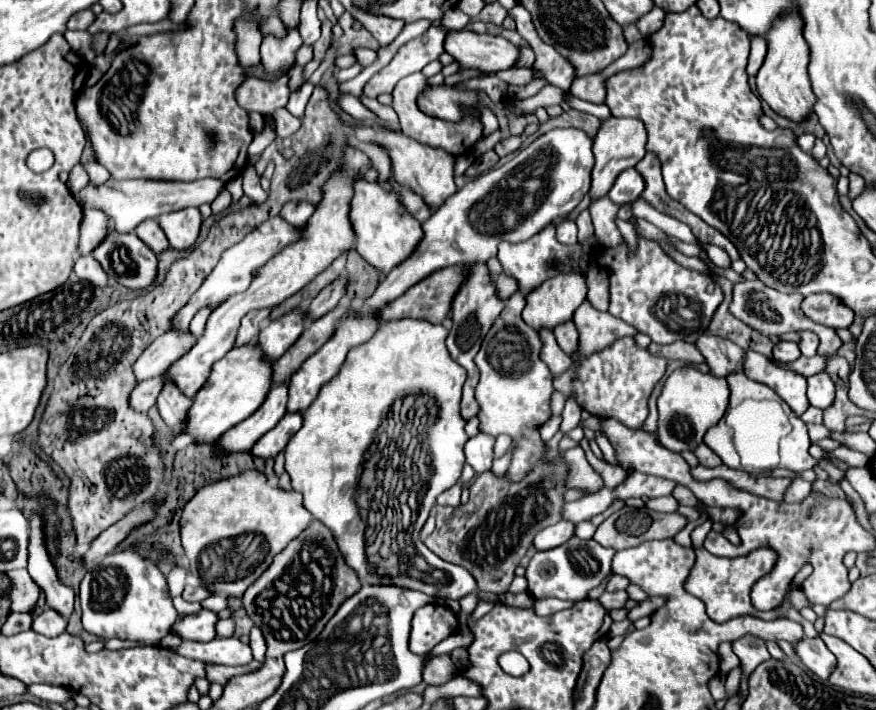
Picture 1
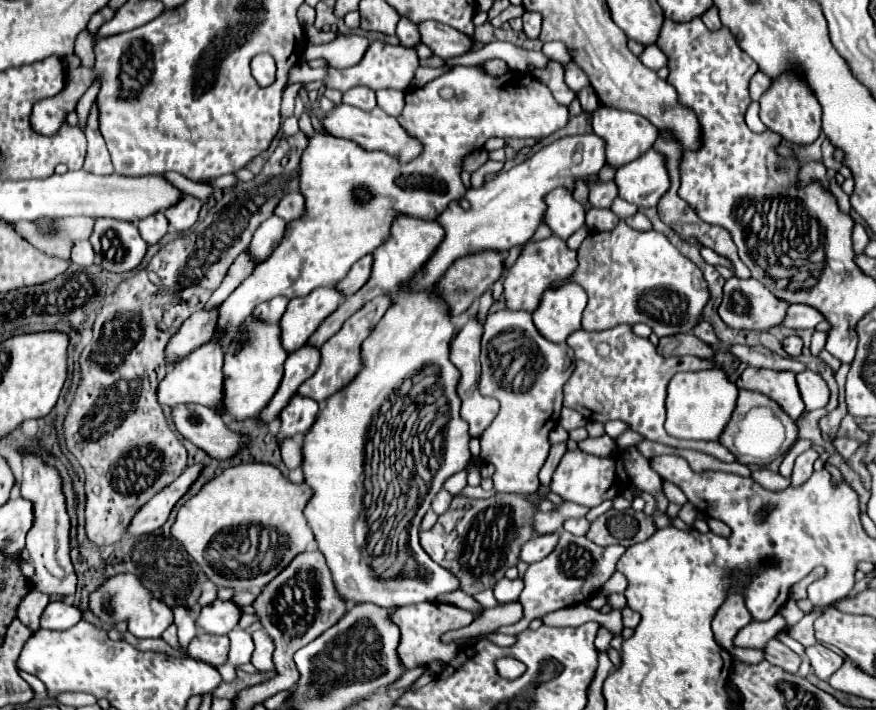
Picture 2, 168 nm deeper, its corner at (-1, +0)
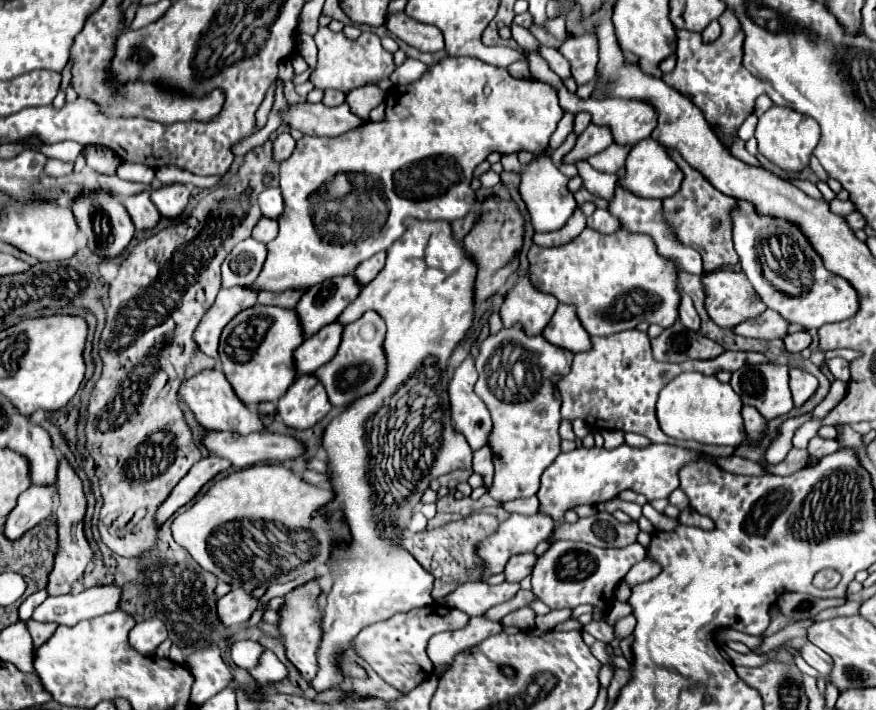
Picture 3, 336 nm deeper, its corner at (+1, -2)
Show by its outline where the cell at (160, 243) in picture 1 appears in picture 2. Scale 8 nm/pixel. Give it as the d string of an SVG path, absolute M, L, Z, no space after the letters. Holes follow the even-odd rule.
M158 211L158 213L154 213L154 215L150 215L150 217L142 219L142 221L138 221L138 231L140 231L142 239L144 239L148 245L154 245L154 243L158 243L158 241L164 237L164 233L168 231L168 221L166 221L164 213Z

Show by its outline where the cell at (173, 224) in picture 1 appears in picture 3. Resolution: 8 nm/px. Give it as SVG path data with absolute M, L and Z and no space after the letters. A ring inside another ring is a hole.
M164 185L160 189L152 191L152 203L158 207L160 215L168 219L178 219L182 211L186 209L190 199L190 187L188 185Z

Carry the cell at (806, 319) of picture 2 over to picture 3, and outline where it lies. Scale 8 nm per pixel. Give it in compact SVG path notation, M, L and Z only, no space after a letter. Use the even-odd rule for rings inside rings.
M766 309L764 315L756 319L748 319L748 323L740 323L740 327L734 327L732 331L742 337L754 337L754 339L782 339L788 333L790 323L776 311Z

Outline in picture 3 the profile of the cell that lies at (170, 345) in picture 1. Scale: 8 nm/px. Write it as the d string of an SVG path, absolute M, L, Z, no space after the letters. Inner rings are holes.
M232 287L232 289L220 289L214 305L204 313L202 321L198 323L192 339L196 347L210 355L218 357L218 341L222 329L244 309L252 307L256 303L256 293L248 291L246 287Z

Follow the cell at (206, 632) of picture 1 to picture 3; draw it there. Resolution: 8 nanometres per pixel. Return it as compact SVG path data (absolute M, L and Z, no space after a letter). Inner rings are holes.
M234 587L228 595L216 601L216 615L224 627L236 629L250 619L256 607L258 607L258 599L250 597L248 591L244 591L242 587Z

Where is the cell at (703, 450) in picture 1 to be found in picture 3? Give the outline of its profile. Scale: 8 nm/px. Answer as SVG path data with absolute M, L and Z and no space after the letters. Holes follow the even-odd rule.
M630 329L608 337L590 337L592 347L574 355L572 371L558 381L558 391L562 395L562 417L564 419L584 419L596 429L622 429L648 437L652 443L674 443L684 449L698 453L708 453L714 457L734 455L732 447L700 445L692 441L676 441L662 433L656 419L656 401L660 389L670 383L676 375L684 371L700 371L704 375L716 375L720 371L734 373L744 365L770 363L764 353L756 351L724 351L716 359L708 361L684 361L684 363L660 363L652 357L650 339L646 333Z

